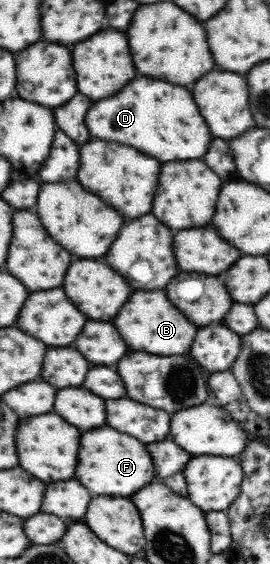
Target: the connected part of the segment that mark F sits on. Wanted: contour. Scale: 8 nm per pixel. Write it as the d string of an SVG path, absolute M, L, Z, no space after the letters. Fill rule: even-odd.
M103 426L97 430L89 430L81 436L79 464L75 470L75 478L83 486L87 486L91 494L131 496L133 492L143 488L147 482L155 480L155 472L153 472L153 464L143 442Z

